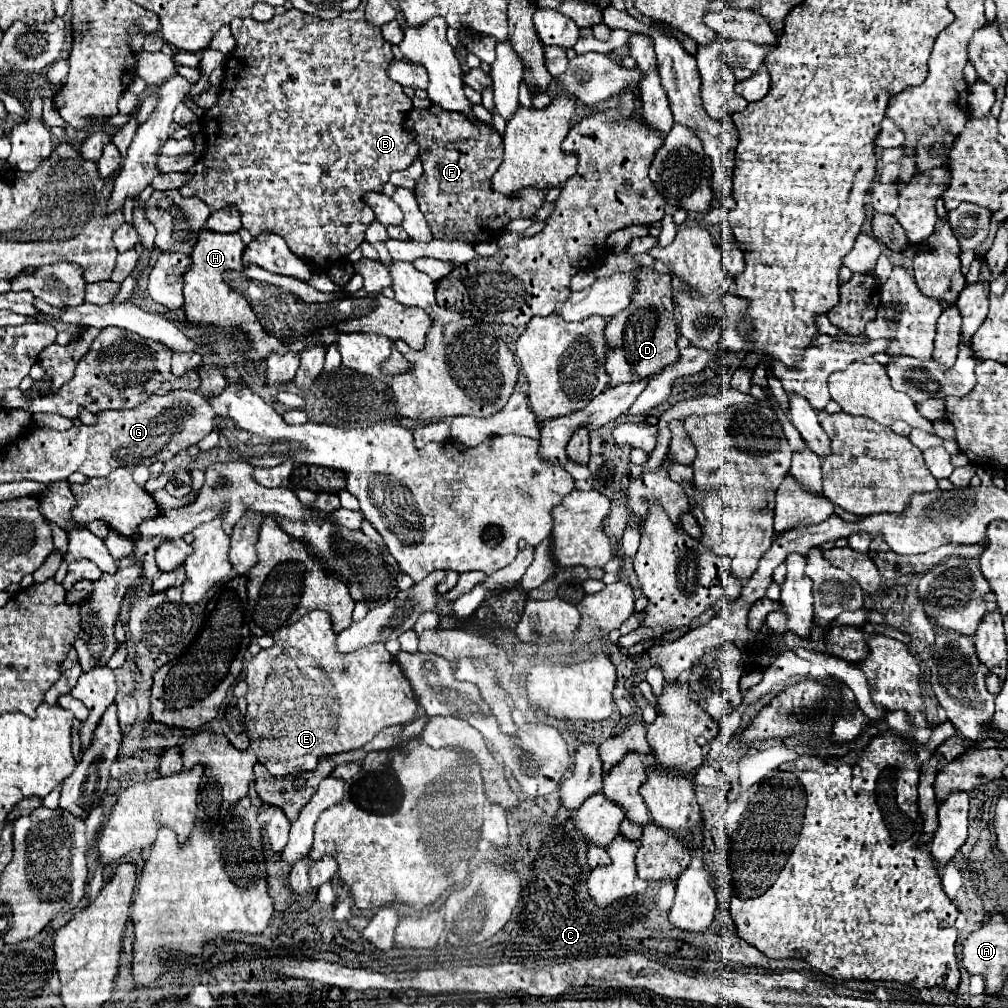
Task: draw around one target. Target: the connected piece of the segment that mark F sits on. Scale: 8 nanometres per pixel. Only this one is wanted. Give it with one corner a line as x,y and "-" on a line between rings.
434,105
430,109
412,109
406,115
404,129
408,129
420,145
418,157
422,161
424,173
422,173
420,183
416,183
414,193
416,193
416,201
428,221
428,227
434,239
464,241
468,245
478,245
480,241
496,241
510,221
532,219
542,207
548,189
538,189
530,185
530,187
520,189
516,195
504,195
504,193
496,193
490,187
490,179
496,167
502,163
502,135
490,123
472,121
464,113
446,111

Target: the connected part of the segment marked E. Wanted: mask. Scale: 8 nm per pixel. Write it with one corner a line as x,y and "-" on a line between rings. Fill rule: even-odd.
314,609
294,625
274,633
274,645
270,649
262,649
244,663
248,683
246,731
258,761
276,777
316,769
322,755
360,749
384,727
416,719
418,701
410,683
398,671
394,655
386,651
384,643
366,645
354,653
340,653
336,645
338,635
332,627
334,623
330,613

